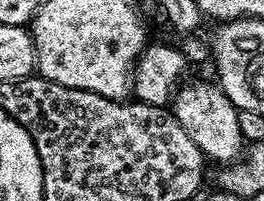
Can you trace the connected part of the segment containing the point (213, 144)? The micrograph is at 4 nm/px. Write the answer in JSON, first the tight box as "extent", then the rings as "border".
{"extent":[171,80,242,166],"border":[[[197,80],[194,84],[182,83],[171,101],[171,111],[179,126],[187,130],[187,138],[191,138],[191,142],[195,142],[210,161],[218,160],[218,165],[224,166],[242,155],[239,110],[216,83],[208,84],[205,80]]]}

